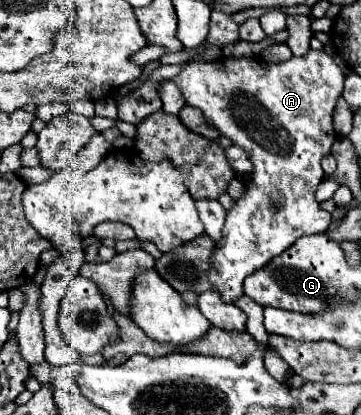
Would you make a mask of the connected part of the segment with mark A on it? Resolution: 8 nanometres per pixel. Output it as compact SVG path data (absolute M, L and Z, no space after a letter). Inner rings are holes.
M309 50L309 52L307 52L305 56L301 56L301 58L295 58L295 56L293 56L293 58L287 60L287 62L265 64L265 66L263 66L263 60L255 60L255 58L225 58L225 60L217 60L217 62L189 64L189 66L185 66L185 68L183 68L175 78L171 78L171 80L183 90L183 96L185 96L185 100L187 100L189 106L199 108L199 110L205 114L205 118L207 118L223 136L231 138L233 144L237 144L237 146L241 146L241 148L245 148L245 150L249 152L251 162L253 162L253 166L255 166L253 174L249 176L245 194L235 202L235 206L233 206L235 210L229 210L229 212L227 212L227 220L225 220L225 228L223 228L223 238L221 238L221 242L215 246L215 252L213 252L213 268L211 268L211 274L209 274L209 282L213 282L213 286L217 288L219 296L221 296L225 302L233 302L235 298L239 298L239 296L243 294L243 280L245 280L249 274L253 274L255 270L263 268L271 258L275 258L275 256L279 256L281 252L285 252L297 238L325 232L325 230L329 228L329 224L341 222L341 220L345 218L345 208L337 206L335 212L333 212L333 216L331 216L329 212L321 210L319 204L315 202L315 190L317 190L317 186L321 184L321 178L323 178L321 158L331 152L331 146L336 140L336 133L331 116L333 116L333 110L335 110L335 102L337 102L337 98L339 98L341 92L343 92L343 72L341 72L341 68L335 64L335 60L333 60L327 52L323 52L323 50Z

